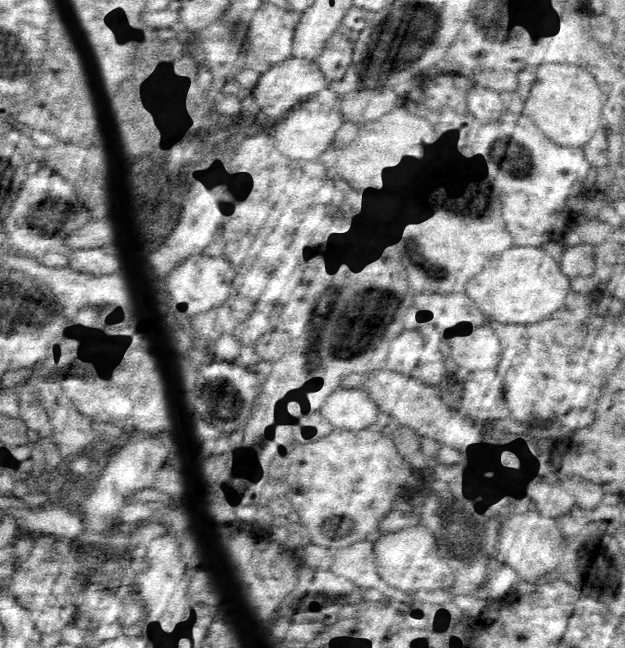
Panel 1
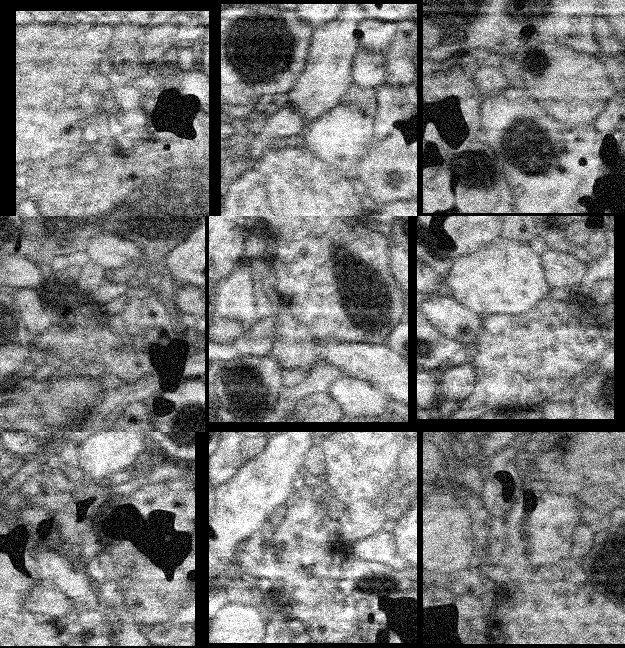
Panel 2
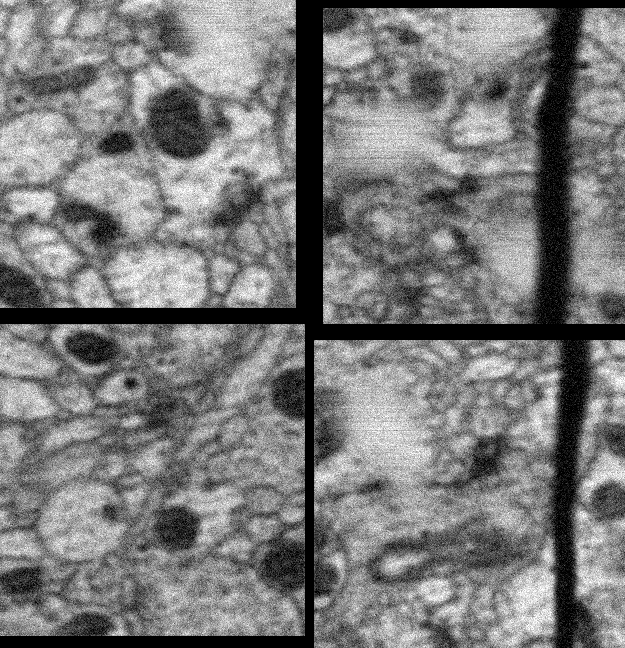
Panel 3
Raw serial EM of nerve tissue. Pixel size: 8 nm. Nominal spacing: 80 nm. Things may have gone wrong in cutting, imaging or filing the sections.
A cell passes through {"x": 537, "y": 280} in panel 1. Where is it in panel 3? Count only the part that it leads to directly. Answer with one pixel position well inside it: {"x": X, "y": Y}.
{"x": 163, "y": 281}

